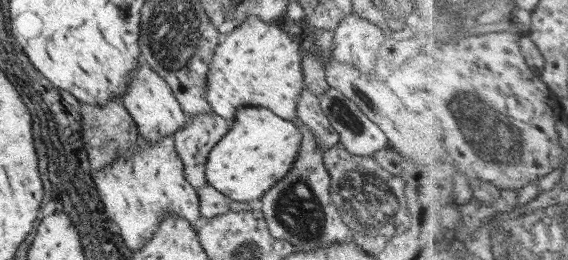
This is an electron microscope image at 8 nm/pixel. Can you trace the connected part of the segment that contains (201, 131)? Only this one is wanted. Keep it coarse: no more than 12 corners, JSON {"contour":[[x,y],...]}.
{"contour":[[212,112],[186,116],[174,133],[185,178],[198,189],[208,154],[228,123]]}

